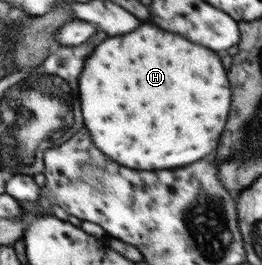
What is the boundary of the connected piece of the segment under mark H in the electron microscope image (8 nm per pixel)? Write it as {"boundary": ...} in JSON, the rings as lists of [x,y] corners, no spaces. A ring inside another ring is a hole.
{"boundary":[[[146,23],[128,35],[108,37],[100,43],[84,61],[78,91],[84,123],[94,145],[120,165],[144,171],[182,167],[212,153],[218,147],[232,105],[226,69],[212,49]]]}

